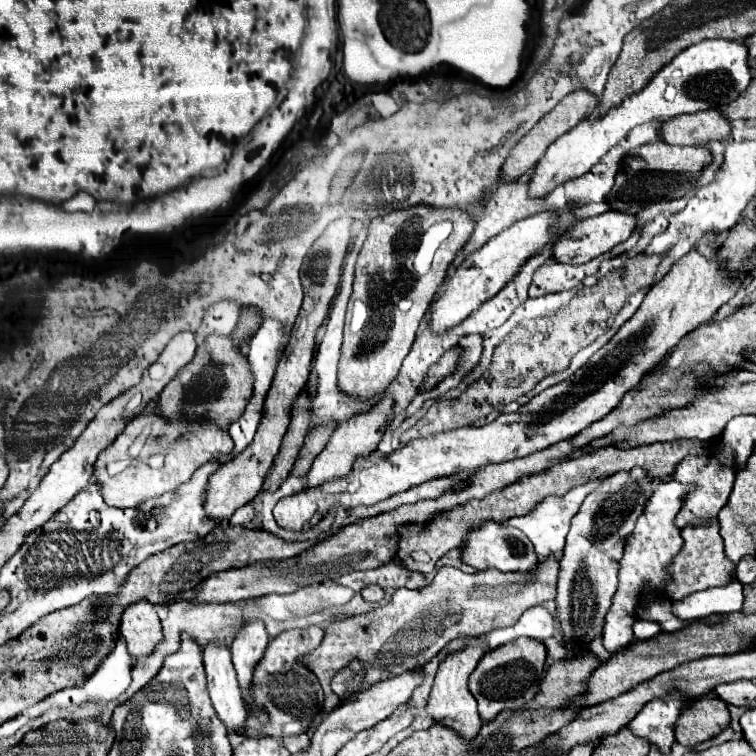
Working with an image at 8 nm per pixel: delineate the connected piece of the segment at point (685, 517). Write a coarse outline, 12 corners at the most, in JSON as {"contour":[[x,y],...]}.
{"contour":[[715,456],[687,458],[673,480],[693,482],[679,528],[717,516],[735,472]]}

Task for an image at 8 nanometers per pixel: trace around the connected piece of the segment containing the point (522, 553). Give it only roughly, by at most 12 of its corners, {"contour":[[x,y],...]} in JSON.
{"contour":[[495,522],[471,532],[463,560],[475,570],[531,572],[539,564],[523,532]]}

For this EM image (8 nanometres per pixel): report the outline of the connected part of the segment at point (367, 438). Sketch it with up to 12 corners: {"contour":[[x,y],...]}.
{"contour":[[391,398],[339,424],[307,474],[309,488],[347,476],[393,420]]}

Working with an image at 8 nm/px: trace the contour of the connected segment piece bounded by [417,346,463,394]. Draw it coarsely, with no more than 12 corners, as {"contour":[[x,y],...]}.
{"contour":[[453,346],[429,368],[417,394],[433,390],[459,366],[463,348]]}

